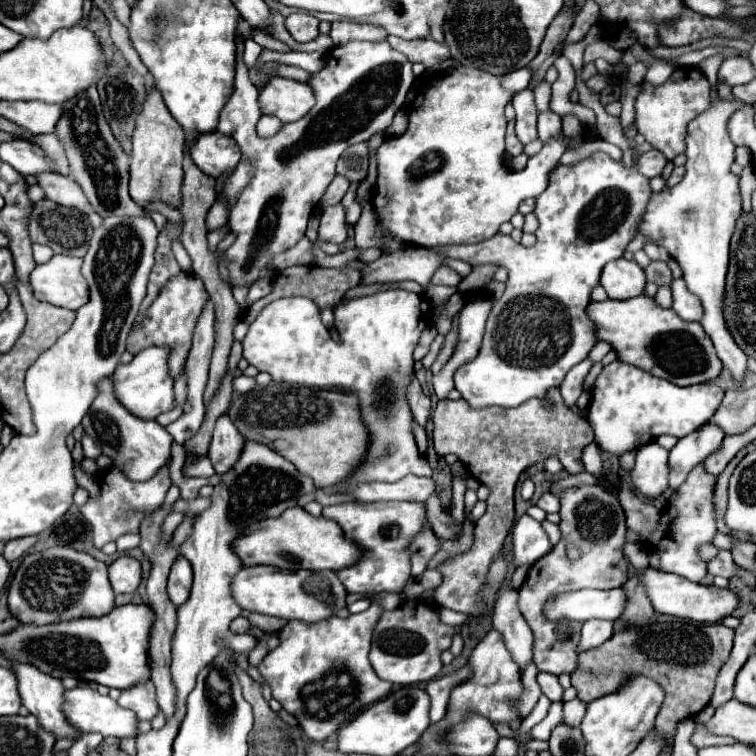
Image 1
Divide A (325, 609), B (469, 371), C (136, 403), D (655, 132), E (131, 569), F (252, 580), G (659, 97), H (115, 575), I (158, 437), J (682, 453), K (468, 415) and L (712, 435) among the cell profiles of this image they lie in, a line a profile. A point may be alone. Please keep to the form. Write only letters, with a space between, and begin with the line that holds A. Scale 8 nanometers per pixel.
A F
B
C
D G
E H
I
J L
K

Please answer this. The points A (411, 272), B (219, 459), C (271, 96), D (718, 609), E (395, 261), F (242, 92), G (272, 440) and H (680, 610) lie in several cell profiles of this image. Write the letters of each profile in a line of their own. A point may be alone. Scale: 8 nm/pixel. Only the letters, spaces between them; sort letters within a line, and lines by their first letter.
A E
B
C
D H
F
G

